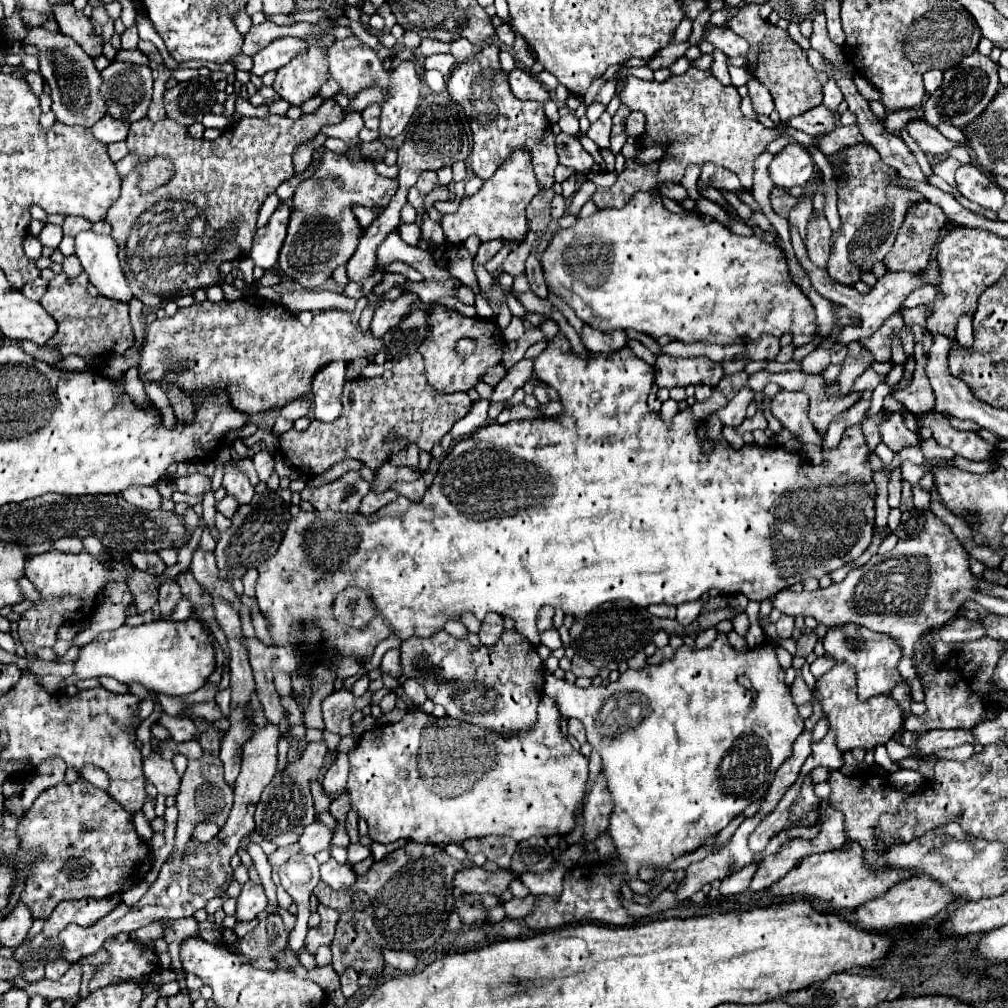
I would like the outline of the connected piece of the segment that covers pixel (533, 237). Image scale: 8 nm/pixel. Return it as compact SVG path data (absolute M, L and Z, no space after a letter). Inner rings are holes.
M529 231L529 235L521 241L521 245L507 255L507 259L503 261L503 271L505 273L509 273L509 275L515 277L515 275L521 275L525 271L525 259L531 253L533 245L537 243L537 237L539 235L535 231Z

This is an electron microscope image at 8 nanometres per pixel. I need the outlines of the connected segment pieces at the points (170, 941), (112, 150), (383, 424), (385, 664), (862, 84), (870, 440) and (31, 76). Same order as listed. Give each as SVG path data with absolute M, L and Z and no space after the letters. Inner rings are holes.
M193 917L169 923L169 929L165 929L165 941L169 945L169 953L171 953L173 961L181 961L179 945L181 945L181 941L185 941L189 937L199 937L199 923Z
M121 141L121 143L113 143L113 145L109 145L107 147L107 151L109 151L109 157L111 157L111 161L113 163L117 163L119 159L123 159L129 151L127 151L127 145Z
M413 353L403 357L393 367L393 377L361 377L347 381L343 387L343 411L331 423L311 421L305 431L287 431L279 435L279 447L295 469L305 475L319 475L329 471L343 459L357 459L371 471L379 469L391 455L415 443L419 451L431 451L453 423L469 413L473 407L467 393L439 393L429 385L423 369L423 355Z
M389 649L385 655L383 655L383 661L381 661L381 671L391 675L391 677L401 677L401 663L399 663L399 649Z
M862 76L854 77L855 85L858 86L859 93L868 101L880 101L881 94L877 91L877 88L874 87L872 83Z
M883 411L881 413L875 413L875 415L869 415L863 419L861 427L863 427L863 435L867 439L867 447L869 451L875 451L875 447L881 443L881 435L879 435L879 421L883 419Z
M29 71L29 73L25 75L25 79L27 79L27 83L31 85L31 89L35 91L35 95L41 95L41 93L43 93L45 79L43 79L43 75L41 75L41 73L33 73L33 71Z

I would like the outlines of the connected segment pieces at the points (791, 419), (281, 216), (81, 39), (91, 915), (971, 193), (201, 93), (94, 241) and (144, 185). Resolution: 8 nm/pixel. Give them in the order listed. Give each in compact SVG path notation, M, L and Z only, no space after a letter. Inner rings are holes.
M781 389L777 395L771 397L769 409L773 417L781 421L781 425L799 435L803 443L821 445L823 437L813 429L807 411L809 411L809 397L803 391L787 391Z
M277 207L277 211L271 215L269 223L263 229L257 229L253 247L249 253L249 259L269 271L277 259L279 259L279 249L283 245L283 237L287 235L287 221L291 217L291 211L287 207Z
M57 5L53 11L62 34L75 39L85 49L85 53L89 53L93 59L103 53L101 37L95 35L93 25L83 15L83 11L75 11L73 5Z
M119 895L107 897L103 901L99 901L99 899L63 901L63 903L59 903L55 907L55 911L51 913L51 917L45 921L43 935L45 937L55 937L69 923L77 923L81 927L87 927L87 925L95 923L97 919L105 917L107 913L111 913L119 903L121 903Z
M961 165L955 171L955 181L959 193L965 199L981 205L983 209L999 211L1003 207L1003 199L1005 199L1003 189L995 185L991 177L981 173L975 165Z
M197 77L193 81L177 83L173 89L165 91L165 115L181 125L193 125L211 111L215 103L215 89L209 77Z
M83 231L75 237L75 255L89 275L89 281L99 289L103 297L125 303L131 299L133 293L121 271L113 237Z
M155 157L153 161L149 161L149 165L141 169L141 177L141 189L143 193L149 193L171 177L171 163L163 157Z

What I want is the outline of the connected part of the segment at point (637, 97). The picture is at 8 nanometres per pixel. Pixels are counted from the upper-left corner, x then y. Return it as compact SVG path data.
M691 67L683 75L673 75L671 79L657 83L657 81L643 81L635 77L627 77L623 89L619 91L623 105L631 111L641 111L645 115L645 133L637 139L637 155L627 159L625 171L617 177L613 187L599 187L591 201L599 209L607 207L623 207L637 191L655 191L667 181L681 183L683 173L689 165L701 167L703 163L715 163L727 167L729 171L737 173L741 185L751 191L753 185L753 161L761 155L773 139L779 135L795 137L803 147L817 145L825 155L837 153L855 143L865 143L863 135L857 125L853 127L837 127L823 137L809 137L803 131L787 129L765 129L759 121L747 119L741 113L741 97L733 85L725 87L719 79L711 73L711 69Z

